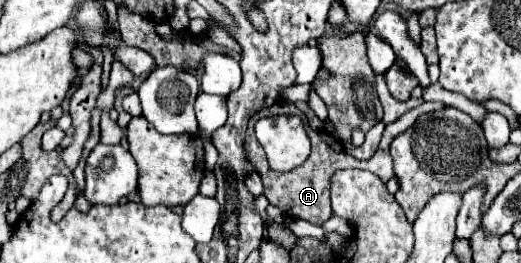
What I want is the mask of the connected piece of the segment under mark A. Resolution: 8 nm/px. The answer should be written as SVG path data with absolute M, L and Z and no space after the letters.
M424 102L422 106L418 106L418 108L414 108L414 110L408 110L408 112L402 114L396 122L392 122L392 124L386 126L386 134L382 134L382 142L380 142L380 146L378 146L378 152L376 152L370 160L356 160L356 158L352 158L352 156L348 156L348 154L344 152L342 144L340 144L334 136L328 134L328 140L326 140L324 132L311 129L306 116L293 104L293 112L290 112L290 115L298 115L303 121L312 143L311 152L310 156L308 156L308 160L306 160L302 166L294 168L292 172L280 174L280 172L272 172L272 170L268 168L266 154L264 154L264 150L260 148L260 144L258 144L258 140L256 140L256 136L254 136L254 124L256 124L262 116L276 115L275 103L271 107L263 108L250 118L248 122L248 132L246 132L246 152L248 152L248 158L250 158L250 162L254 164L256 172L262 176L264 190L266 190L266 198L270 200L270 204L272 204L272 206L278 206L278 208L280 208L284 214L288 214L288 216L294 216L294 218L300 218L300 220L306 220L306 222L312 222L312 224L318 224L318 226L320 226L320 224L324 224L324 222L332 216L332 212L330 212L330 186L328 186L328 184L330 184L330 174L332 174L334 170L338 170L338 168L360 168L360 170L370 170L370 172L374 172L376 176L380 176L380 180L386 184L386 182L394 176L392 158L390 158L390 152L388 152L390 142L392 142L400 132L404 132L406 128L410 128L410 126L416 122L416 118L418 118L420 114L424 114L424 112L436 112L436 110L440 110L440 108L446 108L446 104L442 104L442 102Z

